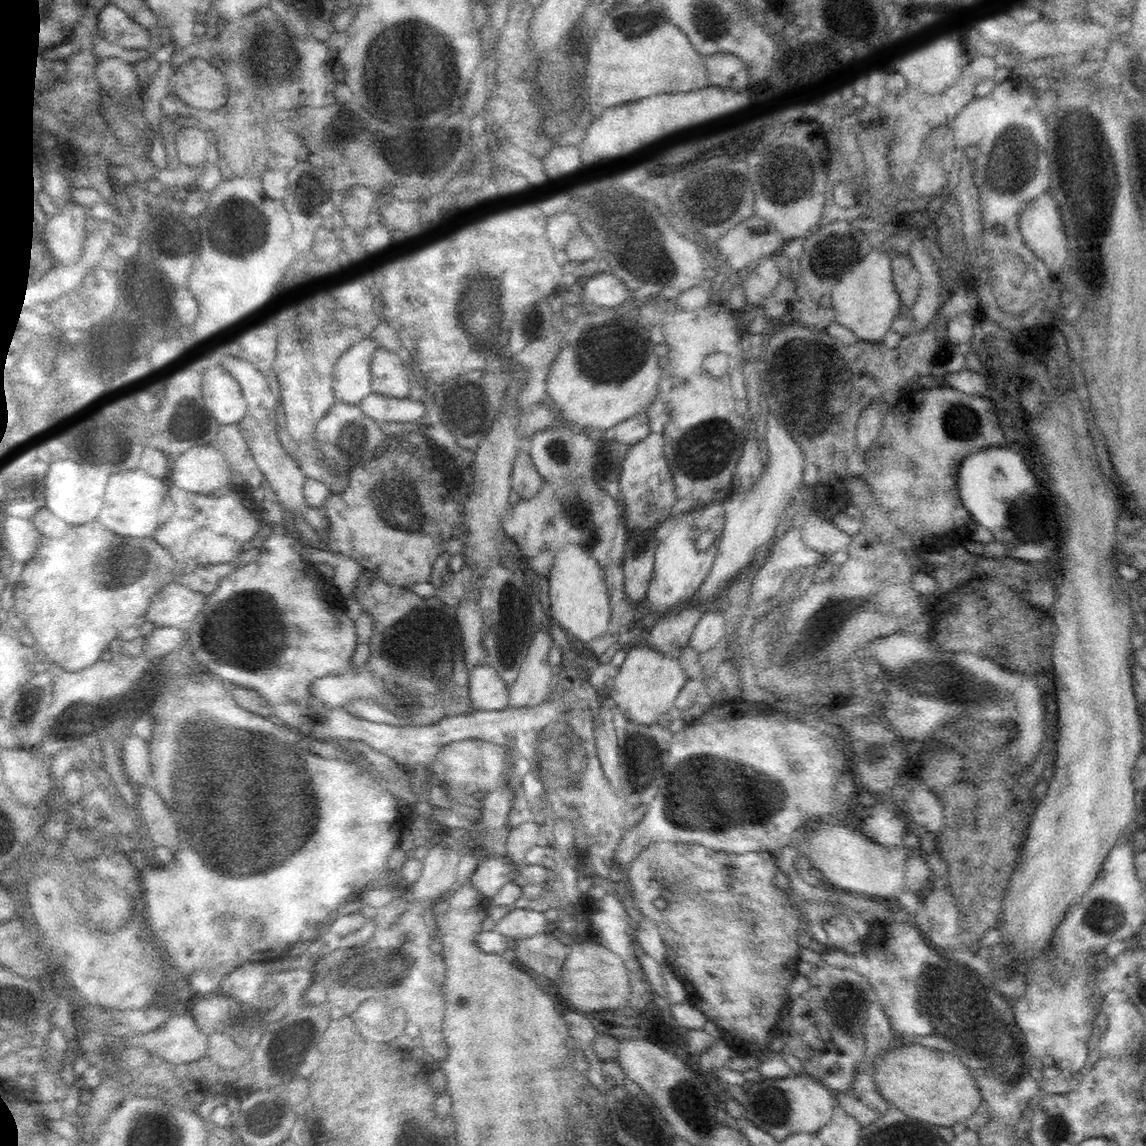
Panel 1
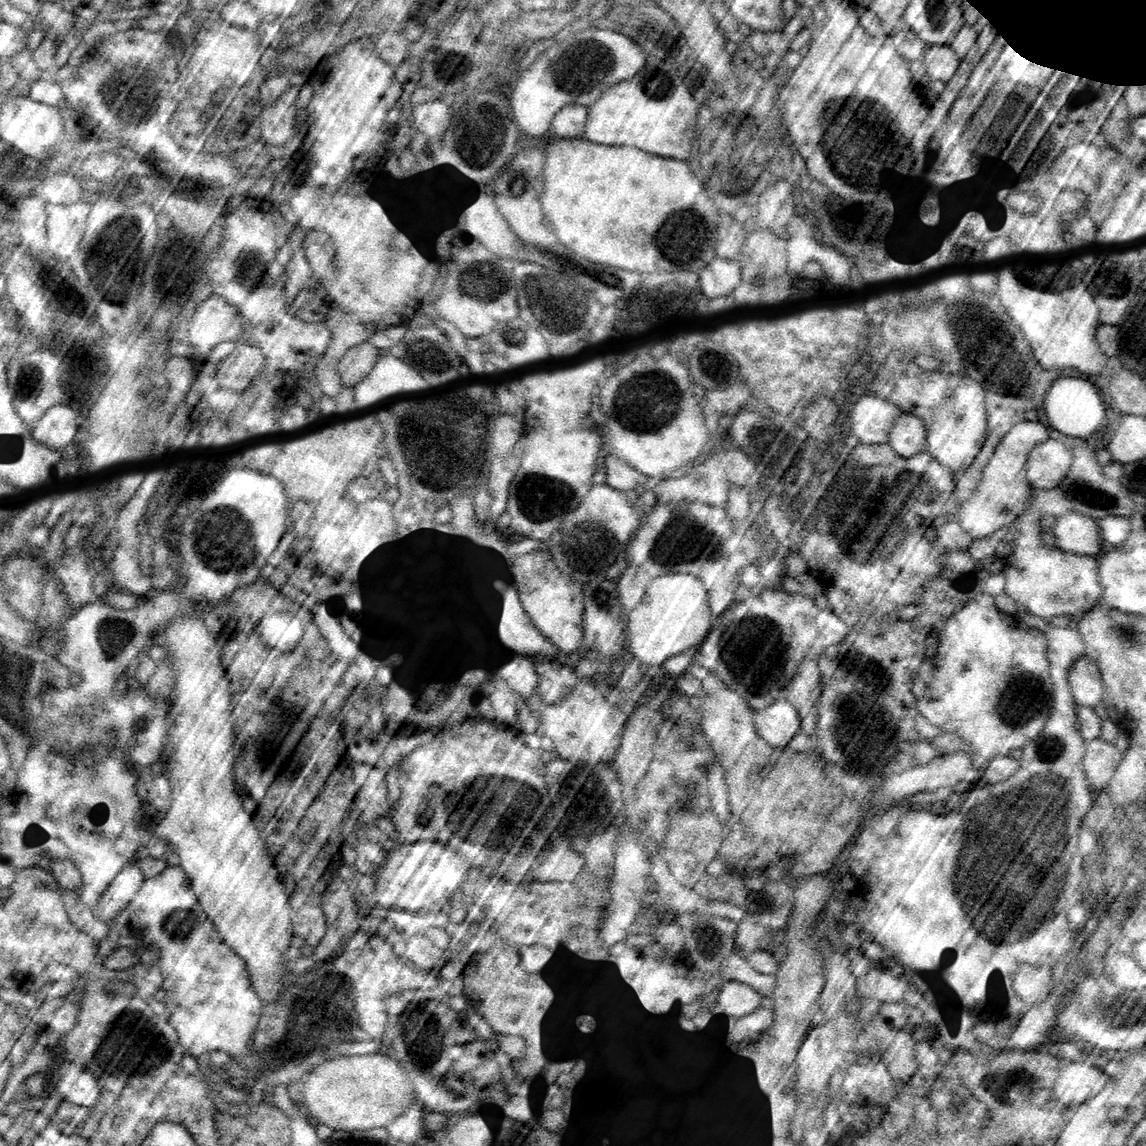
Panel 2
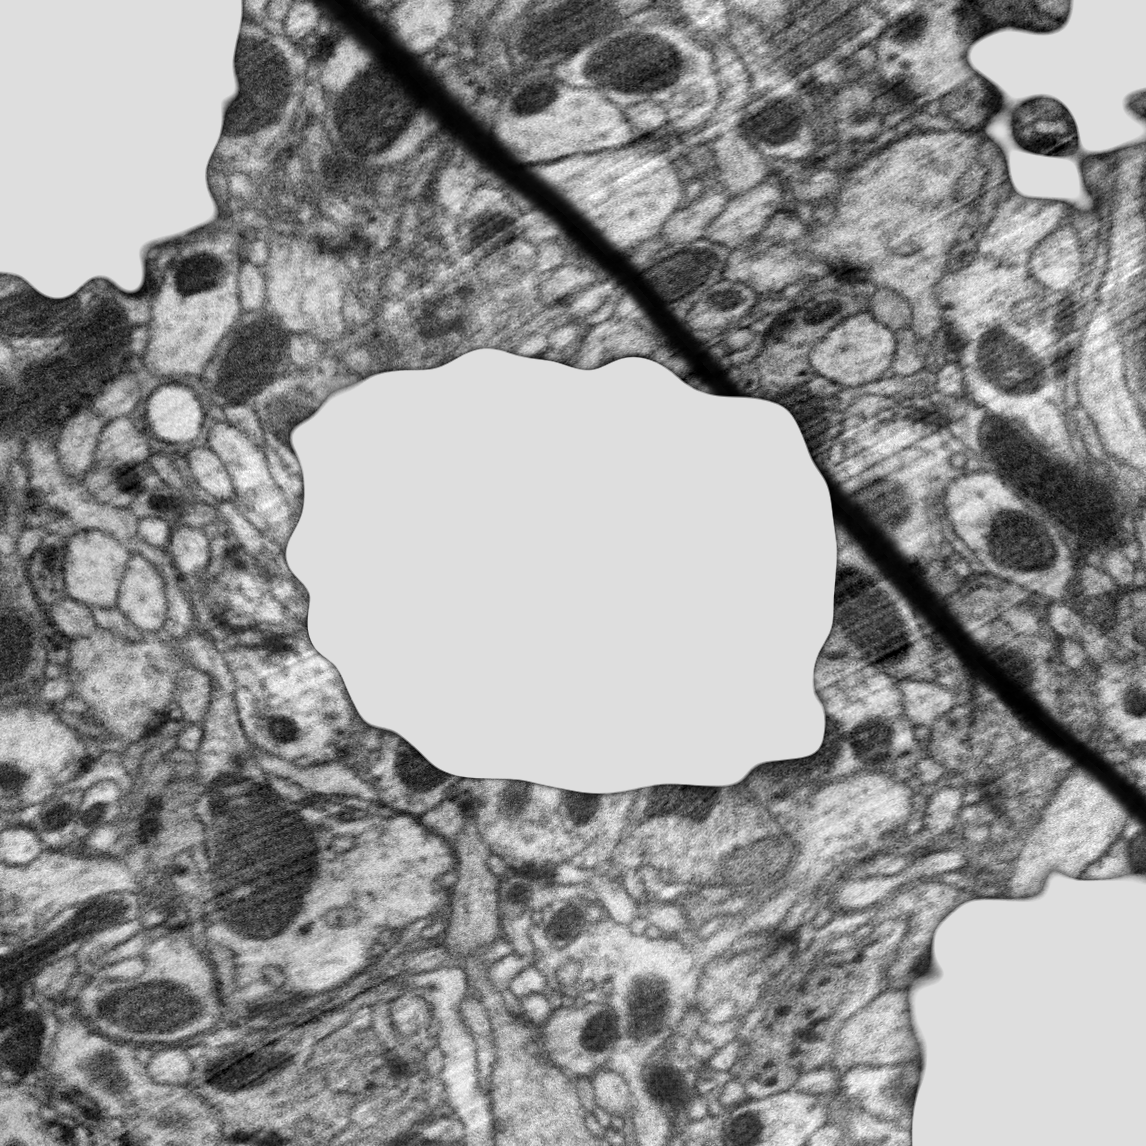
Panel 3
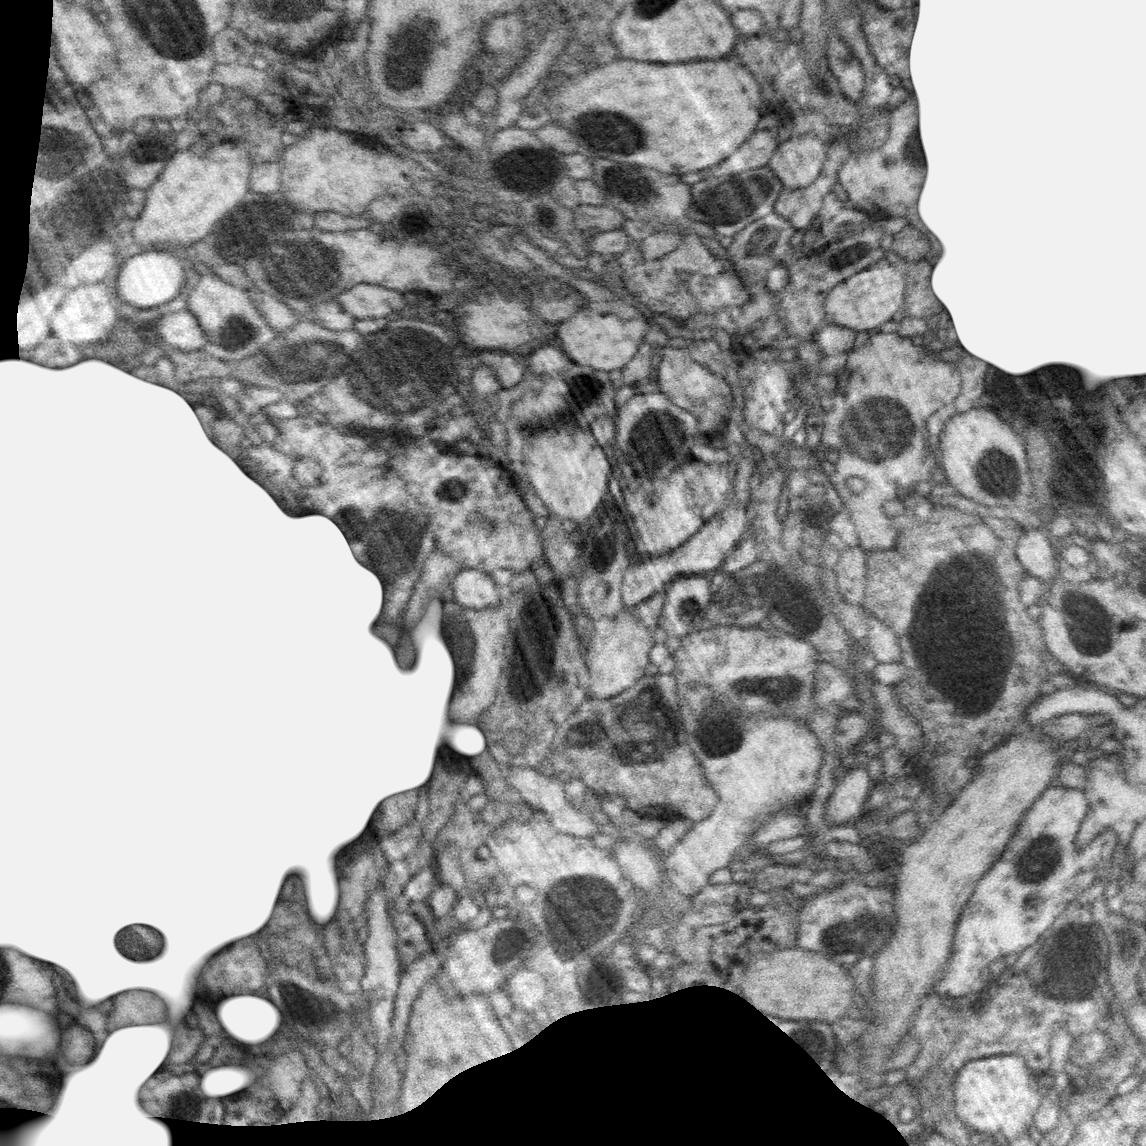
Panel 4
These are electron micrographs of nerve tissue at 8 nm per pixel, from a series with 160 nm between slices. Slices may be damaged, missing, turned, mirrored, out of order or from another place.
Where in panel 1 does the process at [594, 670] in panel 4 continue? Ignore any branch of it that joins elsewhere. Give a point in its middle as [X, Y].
[644, 687]

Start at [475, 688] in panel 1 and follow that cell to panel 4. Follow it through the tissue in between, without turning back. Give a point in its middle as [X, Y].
[475, 589]

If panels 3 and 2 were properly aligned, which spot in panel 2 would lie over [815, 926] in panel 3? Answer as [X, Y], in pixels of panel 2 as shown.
[455, 971]

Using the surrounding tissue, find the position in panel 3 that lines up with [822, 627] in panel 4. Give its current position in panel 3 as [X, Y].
[907, 658]

